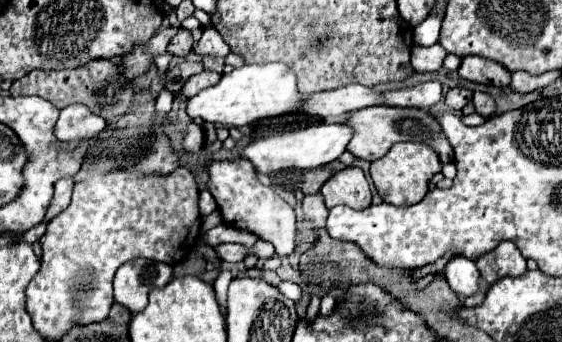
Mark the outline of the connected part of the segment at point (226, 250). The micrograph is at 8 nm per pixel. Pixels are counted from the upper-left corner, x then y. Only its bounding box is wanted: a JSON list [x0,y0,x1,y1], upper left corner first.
[215,243,247,263]

